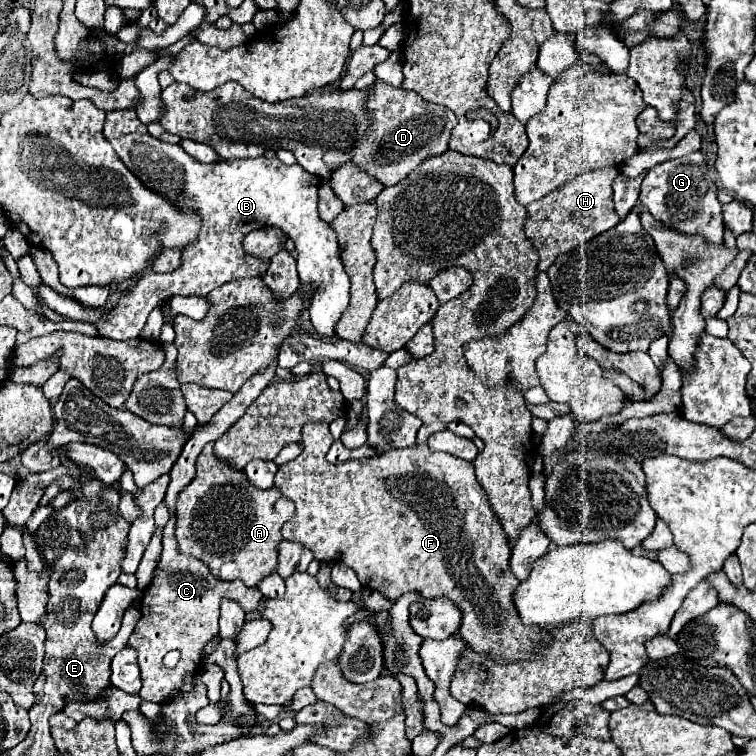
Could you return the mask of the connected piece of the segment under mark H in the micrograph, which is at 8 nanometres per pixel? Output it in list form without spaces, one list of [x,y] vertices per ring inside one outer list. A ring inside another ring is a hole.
[[[594,169],[578,175],[568,181],[560,189],[546,195],[542,201],[530,203],[528,221],[526,221],[526,237],[530,237],[538,249],[540,263],[538,271],[548,271],[548,267],[556,261],[558,255],[572,251],[574,247],[594,239],[596,235],[612,229],[620,217],[614,211],[612,203],[612,181],[618,175],[618,169]]]

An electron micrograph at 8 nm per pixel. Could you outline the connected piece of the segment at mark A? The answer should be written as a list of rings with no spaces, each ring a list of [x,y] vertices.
[[[208,443],[196,461],[196,477],[188,483],[176,501],[176,541],[178,551],[194,555],[210,567],[210,573],[218,579],[240,579],[246,587],[258,587],[258,583],[276,573],[278,569],[278,545],[284,539],[280,529],[290,517],[294,517],[294,503],[288,499],[282,503],[278,489],[256,489],[242,471],[230,469],[224,461],[214,457],[214,443]]]

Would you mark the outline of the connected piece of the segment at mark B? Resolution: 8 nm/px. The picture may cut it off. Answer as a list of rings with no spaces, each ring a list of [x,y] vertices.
[[[142,97],[130,109],[106,113],[106,141],[114,147],[128,169],[148,187],[164,193],[174,203],[182,201],[182,205],[186,205],[186,199],[190,199],[190,207],[202,215],[204,227],[196,241],[182,249],[180,269],[166,275],[146,273],[138,277],[136,284],[128,289],[128,295],[116,303],[112,313],[104,321],[96,323],[100,337],[120,341],[140,337],[150,311],[162,301],[176,295],[206,297],[214,287],[220,287],[232,279],[266,273],[270,261],[260,261],[242,249],[244,235],[260,227],[280,227],[294,239],[300,281],[320,285],[318,293],[310,299],[310,319],[314,331],[320,337],[334,337],[334,325],[350,303],[350,277],[340,261],[334,229],[318,217],[318,187],[322,179],[306,173],[300,165],[284,165],[278,159],[270,161],[266,157],[216,161],[210,165],[194,161],[194,157],[190,157],[180,145],[164,143],[148,133],[146,125],[136,117],[136,109],[141,102]]]

